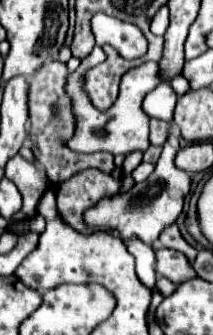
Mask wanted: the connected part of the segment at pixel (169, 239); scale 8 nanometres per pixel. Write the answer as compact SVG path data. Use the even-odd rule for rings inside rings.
M173 223L171 227L167 227L167 231L163 231L161 233L161 237L159 237L159 241L163 243L163 247L169 247L169 249L175 249L175 251L179 251L179 253L183 253L183 255L187 255L187 259L189 259L189 263L193 263L195 261L195 255L197 255L197 251L181 237L181 233L179 233L179 229L177 229L177 225Z

